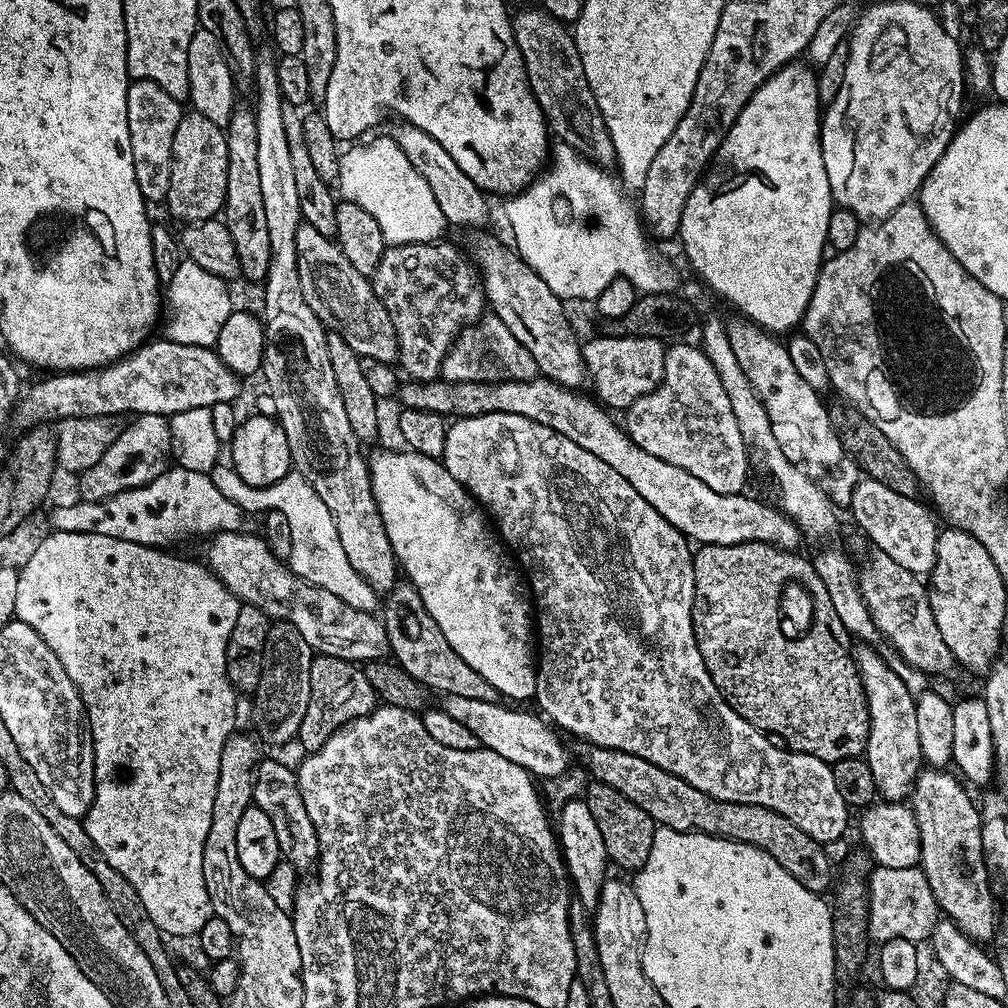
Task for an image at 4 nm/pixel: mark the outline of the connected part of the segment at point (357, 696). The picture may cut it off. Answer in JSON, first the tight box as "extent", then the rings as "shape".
{"extent":[298,655,377,753],"shape":[[[313,655],[310,666],[310,706],[306,706],[306,715],[302,718],[298,744],[304,747],[305,753],[316,752],[337,728],[359,716],[365,716],[367,712],[373,712],[377,707],[374,686],[370,686],[363,667],[357,661]]]}

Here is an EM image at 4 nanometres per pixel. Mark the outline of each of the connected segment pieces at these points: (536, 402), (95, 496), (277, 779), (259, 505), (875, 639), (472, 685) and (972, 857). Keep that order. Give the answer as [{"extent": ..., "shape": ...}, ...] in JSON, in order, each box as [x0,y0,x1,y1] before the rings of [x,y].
[{"extent":[398,378,802,550],"shape":[[[437,378],[431,382],[404,382],[398,388],[399,403],[406,408],[414,410],[430,410],[438,412],[445,418],[479,417],[490,412],[509,412],[514,415],[521,415],[523,418],[533,419],[534,422],[548,426],[558,434],[564,435],[571,442],[576,442],[582,446],[583,450],[588,450],[596,454],[606,465],[618,471],[631,486],[662,516],[670,526],[674,526],[678,531],[688,538],[689,541],[697,545],[717,544],[718,546],[730,546],[731,544],[741,544],[742,542],[762,542],[772,544],[775,548],[786,548],[789,550],[799,549],[802,531],[799,526],[781,512],[779,507],[763,504],[760,500],[755,500],[749,494],[718,494],[718,490],[710,490],[706,482],[699,478],[694,478],[694,474],[689,474],[687,470],[681,470],[679,466],[673,466],[671,462],[662,462],[662,458],[654,458],[654,454],[646,454],[624,431],[619,423],[611,420],[609,409],[601,406],[591,395],[583,396],[583,391],[575,388],[563,388],[560,384],[555,384],[553,380],[547,378],[537,378],[534,380],[502,380],[499,384],[449,384],[443,379]]]},{"extent":[79,413,172,500],"shape":[[[142,413],[129,419],[123,425],[121,434],[106,450],[106,454],[94,466],[79,473],[81,500],[105,500],[119,492],[154,482],[154,478],[158,478],[158,474],[162,474],[170,466],[172,443],[168,422],[169,417],[150,413]]]},{"extent":[252,759,320,870],"shape":[[[261,759],[252,770],[252,804],[270,817],[274,834],[278,834],[280,855],[297,870],[303,870],[317,863],[320,855],[318,834],[306,814],[306,802],[302,802],[300,784],[296,781],[296,772],[288,769],[280,760]]]},{"extent":[209,463,378,612],"shape":[[[215,463],[209,472],[211,481],[214,486],[218,487],[226,498],[234,502],[243,513],[248,514],[264,514],[269,510],[280,510],[282,514],[286,514],[287,521],[290,522],[291,537],[293,538],[293,552],[290,559],[290,567],[293,572],[298,573],[304,580],[309,580],[314,586],[322,586],[322,590],[330,590],[330,594],[338,594],[338,598],[342,598],[342,602],[346,602],[350,606],[354,606],[363,612],[372,612],[378,596],[373,592],[359,574],[354,570],[354,566],[350,566],[350,558],[346,558],[346,550],[342,550],[342,542],[338,538],[338,530],[334,526],[334,518],[330,514],[330,510],[326,510],[326,502],[322,502],[322,498],[318,498],[318,494],[312,487],[301,478],[299,474],[289,474],[284,476],[276,483],[272,483],[266,487],[252,487],[242,482],[237,472],[227,463]]]},{"extent":[812,548,929,694],"shape":[[[828,548],[820,557],[815,557],[812,560],[812,565],[814,570],[818,570],[818,578],[822,578],[822,586],[826,586],[826,594],[830,594],[830,606],[834,606],[834,614],[838,614],[842,626],[849,632],[849,635],[855,639],[857,636],[860,642],[863,642],[867,647],[875,648],[878,655],[884,657],[886,666],[890,666],[890,670],[894,670],[894,674],[898,674],[898,678],[902,678],[906,690],[910,690],[914,694],[925,691],[929,687],[929,673],[919,672],[919,670],[910,666],[906,662],[906,658],[902,658],[898,654],[898,650],[894,650],[892,645],[888,643],[888,639],[882,634],[882,630],[878,630],[878,626],[860,593],[857,569],[855,567],[852,569],[843,552],[836,548]]]},{"extent":[382,582,501,702],"shape":[[[407,582],[397,583],[391,592],[387,593],[384,604],[382,623],[388,635],[388,647],[397,664],[410,674],[410,678],[418,678],[425,688],[433,693],[440,692],[441,697],[458,694],[461,698],[479,698],[481,702],[497,702],[501,699],[500,691],[482,674],[472,667],[466,666],[462,658],[454,651],[454,646],[446,642],[446,634],[438,630],[438,622],[430,618],[422,598],[416,587]]]},{"extent":[910,766,998,941],"shape":[[[936,766],[925,767],[916,777],[916,783],[912,786],[910,807],[920,835],[918,864],[926,874],[928,885],[934,894],[936,903],[940,905],[941,913],[956,927],[962,929],[969,940],[991,941],[998,931],[998,911],[996,912],[996,900],[992,897],[992,884],[988,881],[990,865],[982,846],[980,810],[975,803],[972,805],[972,800],[968,797],[967,792],[969,789],[951,771],[949,772]]]}]

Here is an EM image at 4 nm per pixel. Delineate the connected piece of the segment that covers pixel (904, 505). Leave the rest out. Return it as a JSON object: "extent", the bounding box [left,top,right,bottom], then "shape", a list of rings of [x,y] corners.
{"extent":[850,478,938,578],"shape":[[[861,478],[856,483],[850,511],[857,526],[868,535],[875,551],[894,558],[898,566],[906,566],[906,570],[924,578],[931,573],[936,561],[938,527],[936,528],[937,517],[931,511],[928,513],[920,502],[910,496],[894,494],[894,490],[890,490],[890,486],[882,486],[882,482]]]}

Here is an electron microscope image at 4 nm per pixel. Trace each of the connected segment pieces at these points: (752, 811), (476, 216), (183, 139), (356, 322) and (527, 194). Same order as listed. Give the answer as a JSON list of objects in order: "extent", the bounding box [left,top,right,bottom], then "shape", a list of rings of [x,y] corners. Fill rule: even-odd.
[{"extent":[574,742,828,893],"shape":[[[587,742],[577,743],[574,752],[580,755],[589,777],[598,782],[606,782],[606,786],[614,786],[618,794],[630,798],[637,806],[642,806],[646,814],[661,828],[673,828],[679,832],[701,832],[707,836],[720,836],[724,840],[737,840],[743,844],[752,844],[760,848],[786,874],[794,874],[802,886],[811,892],[823,893],[828,884],[828,856],[825,845],[819,844],[806,830],[798,830],[782,814],[770,810],[761,804],[743,804],[742,802],[726,802],[722,798],[714,798],[662,770],[662,766],[654,766],[654,762],[646,762],[646,758],[638,758],[638,754],[626,754],[626,750],[607,748]]]},{"extent":[390,122,489,230],"shape":[[[396,122],[390,132],[390,139],[398,145],[402,154],[406,154],[406,158],[410,158],[410,166],[414,166],[414,170],[418,170],[422,178],[426,178],[426,186],[430,186],[434,193],[434,202],[438,202],[445,221],[451,227],[453,224],[456,228],[480,230],[487,225],[484,223],[488,220],[489,197],[478,185],[470,182],[466,174],[462,174],[458,162],[454,162],[454,158],[450,158],[450,154],[446,154],[446,150],[442,150],[442,146],[438,146],[438,142],[430,138],[430,134],[426,134],[426,130],[418,130],[407,122]]]},{"extent":[166,111,228,224],"shape":[[[185,111],[178,122],[178,130],[174,130],[170,190],[166,201],[169,214],[184,224],[219,217],[224,211],[227,169],[228,138],[225,129],[198,111]]]},{"extent":[296,223,394,357],"shape":[[[301,223],[296,242],[297,245],[303,246],[298,262],[298,278],[302,282],[302,298],[306,298],[310,310],[314,310],[321,324],[328,326],[332,323],[331,327],[340,333],[341,338],[360,357],[379,357],[380,340],[391,341],[394,333],[389,327],[388,311],[372,289],[371,279],[358,274],[345,264],[339,247],[334,246],[331,239],[318,234],[314,226]],[[332,264],[338,264],[340,269],[332,272]]]},{"extent":[504,143,676,302],"shape":[[[557,143],[550,152],[550,163],[537,175],[527,188],[515,193],[507,201],[504,212],[512,227],[514,247],[520,257],[531,266],[554,290],[554,294],[565,302],[588,300],[595,302],[615,280],[628,280],[635,286],[637,293],[672,292],[672,279],[676,272],[668,260],[663,260],[648,245],[649,237],[642,227],[637,209],[620,193],[616,180],[607,176],[603,167],[585,160],[569,144]]]}]

